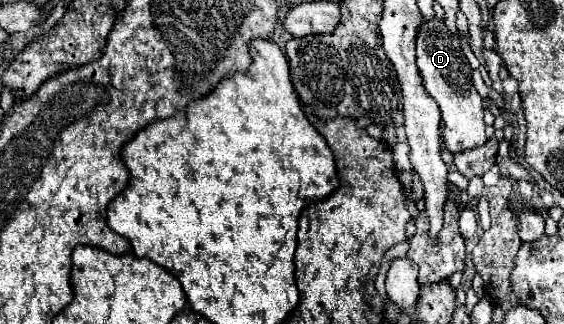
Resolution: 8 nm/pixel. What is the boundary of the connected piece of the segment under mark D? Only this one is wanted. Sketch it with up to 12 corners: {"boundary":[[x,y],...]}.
{"boundary":[[423,19],[417,67],[455,155],[487,141],[459,37]]}

